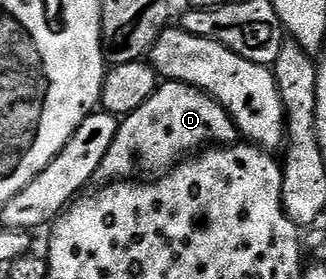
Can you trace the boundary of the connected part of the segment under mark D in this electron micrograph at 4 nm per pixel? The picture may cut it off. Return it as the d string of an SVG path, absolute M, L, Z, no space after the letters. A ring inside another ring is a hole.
M161 81L153 94L149 96L132 114L126 114L118 128L118 136L114 136L114 144L110 144L110 152L106 152L102 164L98 164L95 181L100 184L123 182L125 180L155 180L169 174L179 162L184 161L193 152L213 144L232 144L237 141L238 131L232 117L224 111L216 99L190 84Z

